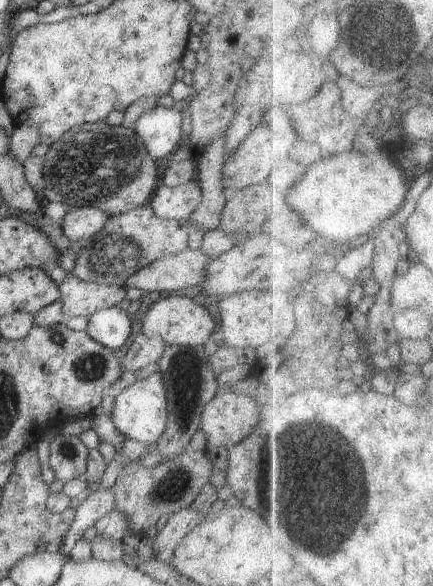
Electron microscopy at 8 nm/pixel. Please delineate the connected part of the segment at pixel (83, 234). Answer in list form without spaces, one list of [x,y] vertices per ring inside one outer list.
[[[94,207],[70,208],[60,221],[61,229],[71,241],[87,240],[102,228],[108,217]]]

